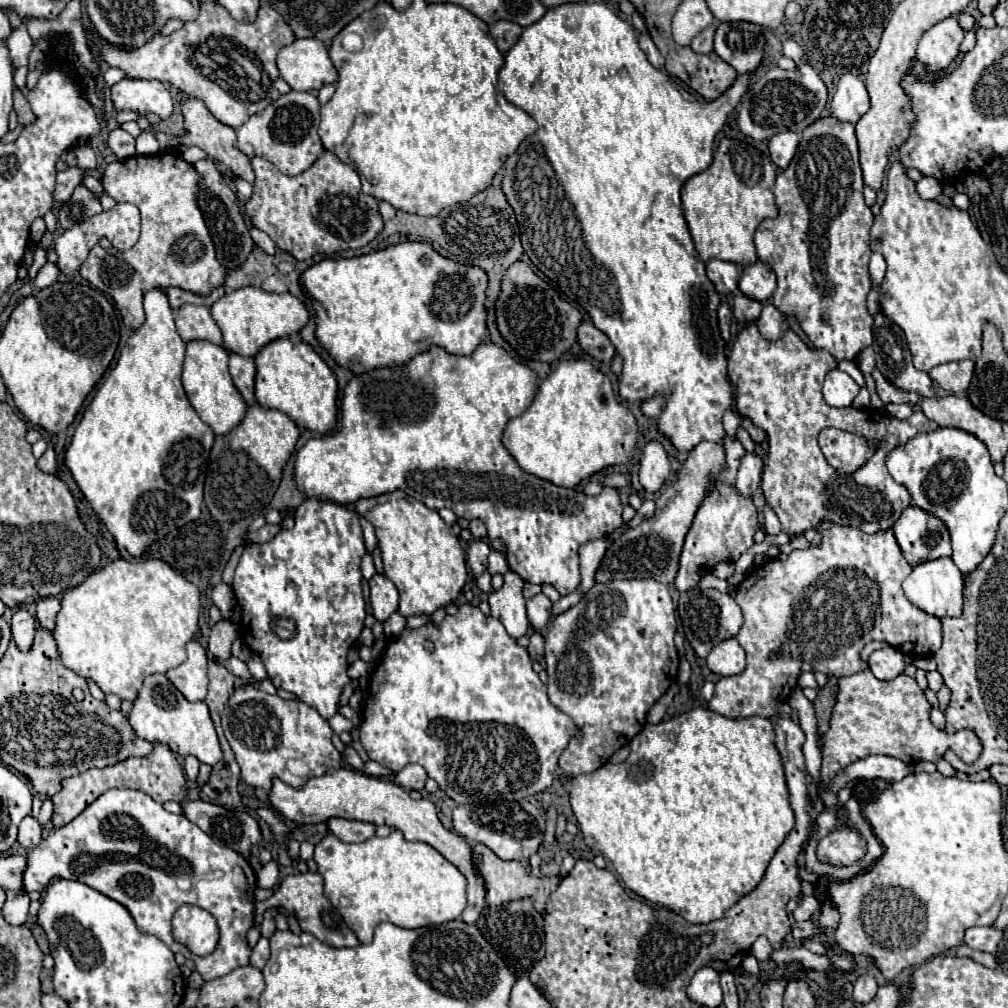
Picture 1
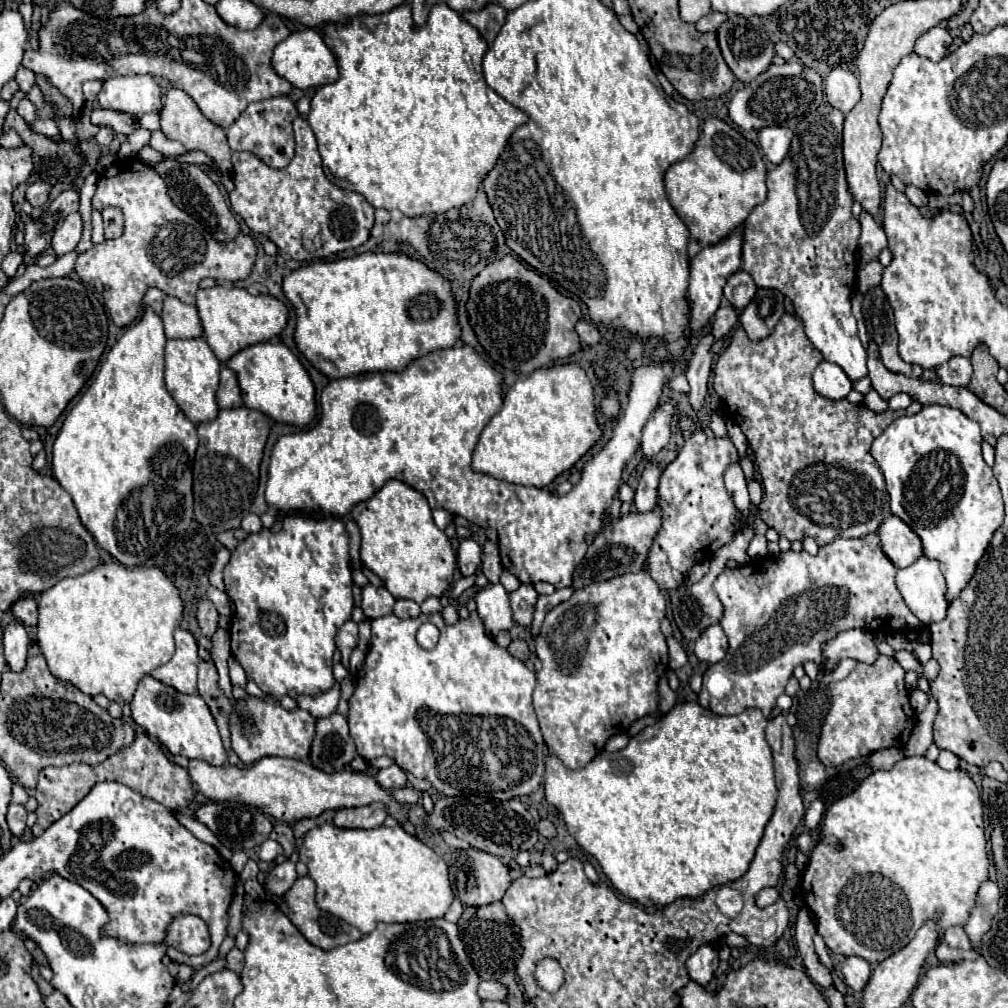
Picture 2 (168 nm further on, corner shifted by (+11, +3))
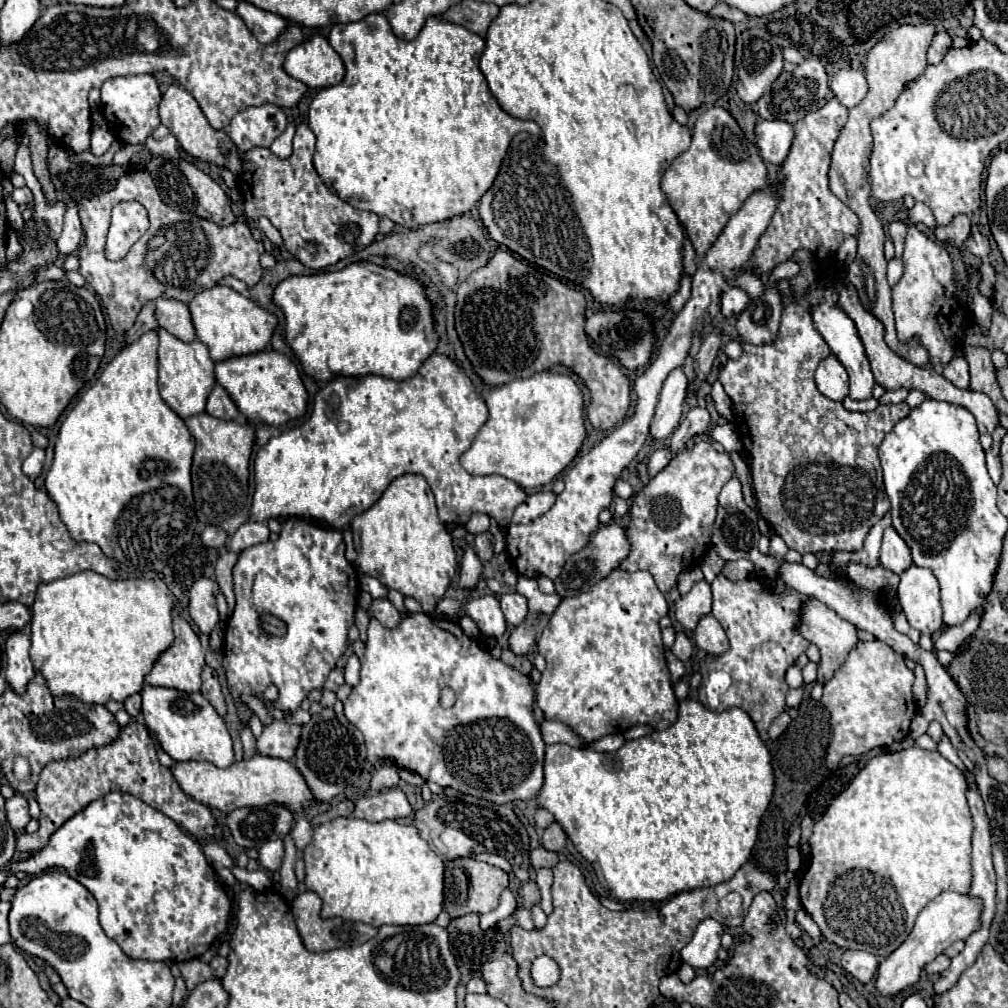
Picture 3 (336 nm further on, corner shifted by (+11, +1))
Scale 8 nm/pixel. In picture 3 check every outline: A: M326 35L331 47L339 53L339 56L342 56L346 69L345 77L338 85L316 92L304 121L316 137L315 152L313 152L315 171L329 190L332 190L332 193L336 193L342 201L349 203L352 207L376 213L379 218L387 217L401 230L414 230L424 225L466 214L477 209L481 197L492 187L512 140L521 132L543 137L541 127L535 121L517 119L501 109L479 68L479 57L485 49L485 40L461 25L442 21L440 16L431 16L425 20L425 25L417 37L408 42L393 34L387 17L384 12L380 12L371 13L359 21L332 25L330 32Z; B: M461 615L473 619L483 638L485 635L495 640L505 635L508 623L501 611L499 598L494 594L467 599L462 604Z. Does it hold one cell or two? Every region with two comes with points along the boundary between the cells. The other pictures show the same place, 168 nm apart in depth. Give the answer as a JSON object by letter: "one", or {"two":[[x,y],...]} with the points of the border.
{"A":"one","B":"one"}

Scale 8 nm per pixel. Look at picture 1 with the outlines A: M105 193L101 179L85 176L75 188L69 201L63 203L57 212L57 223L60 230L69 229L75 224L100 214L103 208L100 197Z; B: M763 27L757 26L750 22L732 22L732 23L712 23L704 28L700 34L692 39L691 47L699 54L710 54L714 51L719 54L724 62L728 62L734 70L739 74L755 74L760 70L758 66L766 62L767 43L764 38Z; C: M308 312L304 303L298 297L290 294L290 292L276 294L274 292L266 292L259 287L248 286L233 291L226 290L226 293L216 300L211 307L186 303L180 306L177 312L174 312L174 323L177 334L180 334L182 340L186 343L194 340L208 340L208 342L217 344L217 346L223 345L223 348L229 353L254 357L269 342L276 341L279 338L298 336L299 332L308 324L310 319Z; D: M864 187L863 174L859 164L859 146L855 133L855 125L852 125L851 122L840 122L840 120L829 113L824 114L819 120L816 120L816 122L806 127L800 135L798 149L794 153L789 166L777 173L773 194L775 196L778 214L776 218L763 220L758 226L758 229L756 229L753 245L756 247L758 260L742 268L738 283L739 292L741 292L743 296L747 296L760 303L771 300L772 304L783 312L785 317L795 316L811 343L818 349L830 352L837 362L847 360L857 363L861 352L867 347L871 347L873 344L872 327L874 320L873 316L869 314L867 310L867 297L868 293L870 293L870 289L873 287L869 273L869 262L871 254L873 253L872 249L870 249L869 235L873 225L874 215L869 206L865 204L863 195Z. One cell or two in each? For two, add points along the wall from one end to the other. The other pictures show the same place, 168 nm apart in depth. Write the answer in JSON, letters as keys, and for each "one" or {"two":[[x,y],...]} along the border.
{"A":{"two":[[81,183],[90,190],[98,199]]},"B":{"two":[[717,22],[712,41],[713,50]]},"C":{"two":[[209,307],[210,315],[221,332],[223,344]]},"D":{"two":[[757,260],[764,263],[772,271],[775,278],[775,289],[770,299]]}}

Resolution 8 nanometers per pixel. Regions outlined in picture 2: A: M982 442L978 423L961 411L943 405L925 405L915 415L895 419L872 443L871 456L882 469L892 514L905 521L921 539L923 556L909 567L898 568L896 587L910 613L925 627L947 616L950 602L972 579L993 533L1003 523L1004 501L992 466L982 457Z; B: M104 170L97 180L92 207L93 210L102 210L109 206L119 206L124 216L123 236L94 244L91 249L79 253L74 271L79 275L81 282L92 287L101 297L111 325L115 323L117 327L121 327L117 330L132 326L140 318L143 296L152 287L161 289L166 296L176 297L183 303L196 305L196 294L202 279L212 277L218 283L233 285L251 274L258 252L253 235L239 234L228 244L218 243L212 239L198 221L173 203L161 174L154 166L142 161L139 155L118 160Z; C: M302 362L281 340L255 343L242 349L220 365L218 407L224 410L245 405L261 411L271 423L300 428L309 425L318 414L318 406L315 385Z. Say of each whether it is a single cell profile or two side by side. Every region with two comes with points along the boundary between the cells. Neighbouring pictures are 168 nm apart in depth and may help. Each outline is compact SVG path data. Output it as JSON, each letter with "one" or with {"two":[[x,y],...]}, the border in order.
{"A":{"two":[[923,555],[934,558],[939,564],[940,572],[945,580],[944,596],[950,601]]},"B":"one","C":{"two":[[225,364],[235,372],[244,404]]}}

